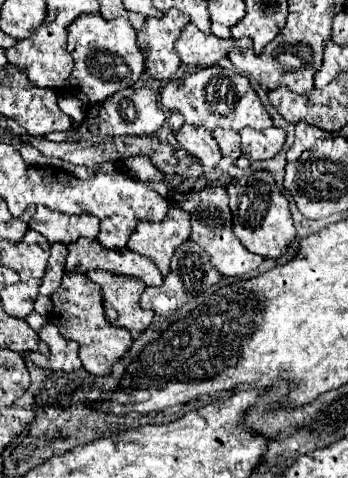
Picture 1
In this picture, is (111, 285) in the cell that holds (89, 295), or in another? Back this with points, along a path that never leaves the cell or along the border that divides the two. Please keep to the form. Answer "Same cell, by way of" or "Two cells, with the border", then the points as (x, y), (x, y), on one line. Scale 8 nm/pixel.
Two cells, with the border (85, 275), (88, 280), (91, 280), (101, 289), (106, 320), (110, 324), (127, 328), (134, 335)

